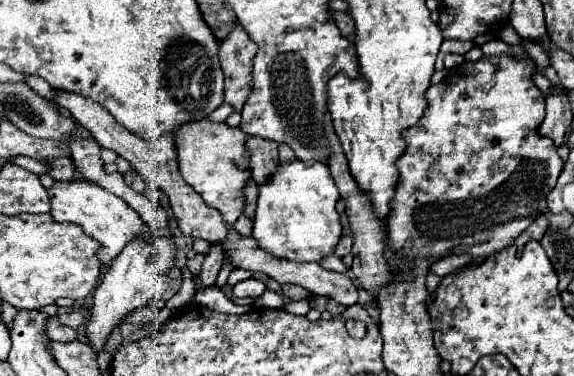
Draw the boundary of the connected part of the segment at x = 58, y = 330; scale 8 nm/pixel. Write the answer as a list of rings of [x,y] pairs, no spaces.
[[[51,316],[49,322],[47,322],[47,334],[55,342],[73,342],[73,340],[77,340],[77,330],[59,324],[55,316]]]

